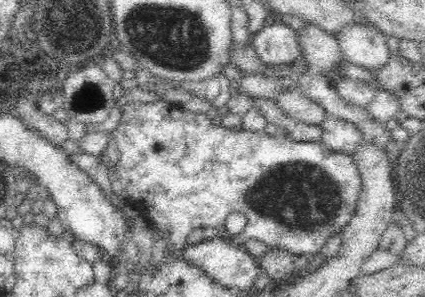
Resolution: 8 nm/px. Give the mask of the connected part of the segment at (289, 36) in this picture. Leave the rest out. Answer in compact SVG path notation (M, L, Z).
M279 20L273 25L263 26L263 29L251 38L250 44L261 63L269 68L296 65L302 53L293 28Z

